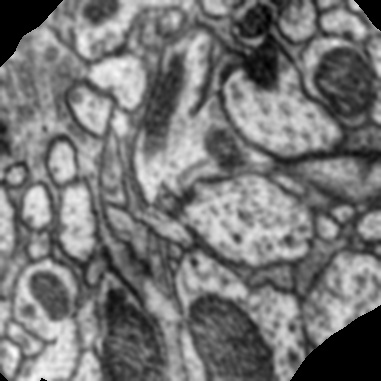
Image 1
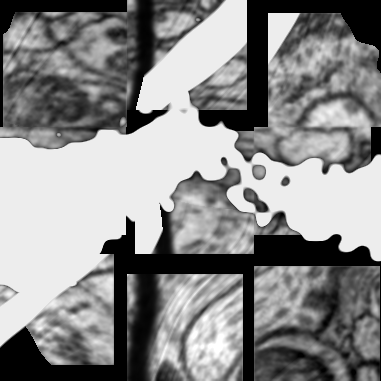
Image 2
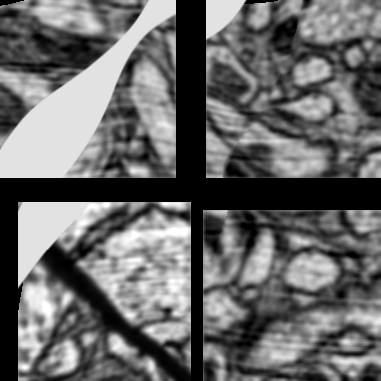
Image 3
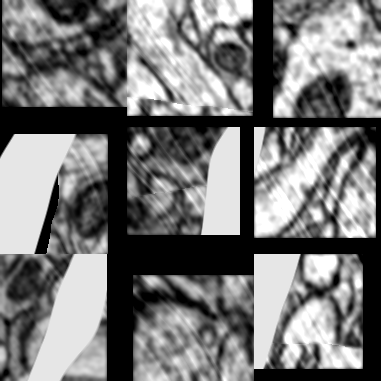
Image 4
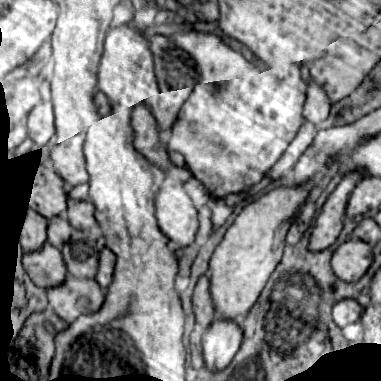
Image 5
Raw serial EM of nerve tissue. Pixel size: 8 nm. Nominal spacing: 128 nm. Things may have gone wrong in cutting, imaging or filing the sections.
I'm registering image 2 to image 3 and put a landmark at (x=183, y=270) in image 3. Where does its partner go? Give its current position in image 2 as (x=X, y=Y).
(x=246, y=223)

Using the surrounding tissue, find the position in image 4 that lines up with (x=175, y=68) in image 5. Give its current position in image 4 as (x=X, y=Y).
(x=53, y=0)

